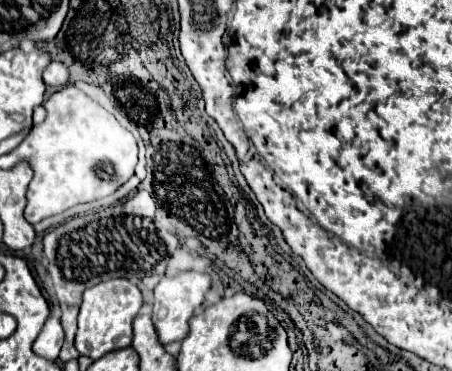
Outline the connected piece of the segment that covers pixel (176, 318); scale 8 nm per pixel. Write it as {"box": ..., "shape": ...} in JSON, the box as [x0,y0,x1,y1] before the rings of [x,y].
{"box":[152,270,212,344],"shape":[[[186,270],[176,276],[162,276],[158,286],[154,288],[154,314],[152,314],[152,322],[158,330],[162,344],[184,340],[188,336],[188,320],[192,318],[194,310],[202,306],[204,296],[210,290],[210,284],[212,280],[208,274],[194,272],[194,270]]]}

